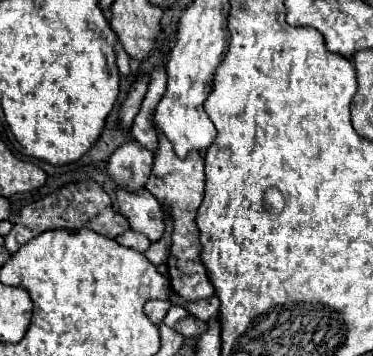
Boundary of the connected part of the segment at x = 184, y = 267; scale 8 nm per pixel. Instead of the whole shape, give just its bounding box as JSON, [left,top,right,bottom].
[145,134,213,300]

